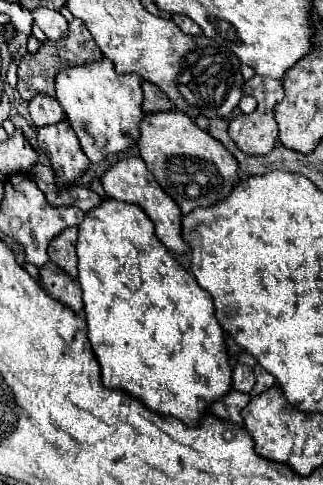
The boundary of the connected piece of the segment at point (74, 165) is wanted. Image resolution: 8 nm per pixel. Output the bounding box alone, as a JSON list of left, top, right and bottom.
[38,120,90,186]

